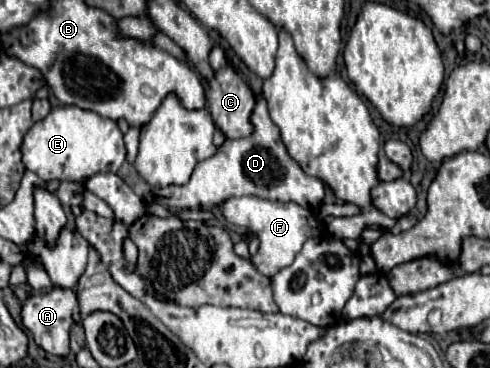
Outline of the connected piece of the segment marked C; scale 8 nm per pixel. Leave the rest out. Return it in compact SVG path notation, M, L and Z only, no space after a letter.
M219 45L213 47L211 55L209 55L211 67L215 71L215 77L205 85L207 91L207 99L209 99L209 113L213 115L215 125L227 135L227 139L241 139L241 137L249 137L253 133L253 123L251 123L251 113L255 109L255 95L251 93L251 89L247 87L247 83L233 71L233 67L225 61L225 53Z

